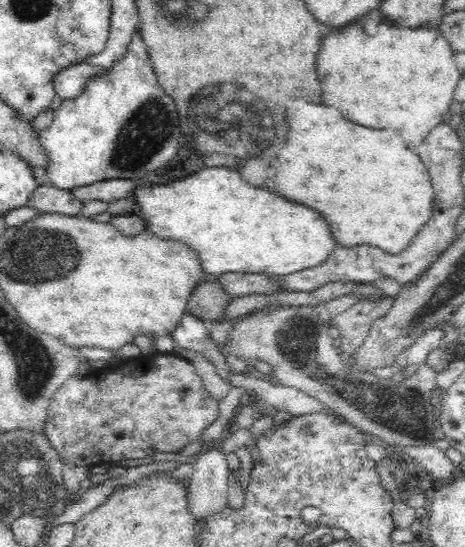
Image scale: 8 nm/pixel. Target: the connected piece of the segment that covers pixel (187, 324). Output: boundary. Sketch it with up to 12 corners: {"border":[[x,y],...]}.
{"border":[[190,313],[170,331],[174,346],[194,350],[232,378],[226,357],[208,334],[207,324]]}

